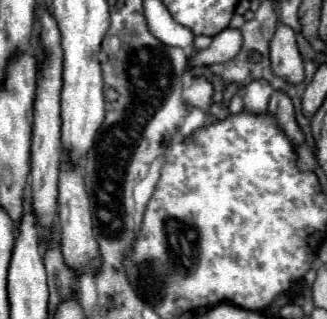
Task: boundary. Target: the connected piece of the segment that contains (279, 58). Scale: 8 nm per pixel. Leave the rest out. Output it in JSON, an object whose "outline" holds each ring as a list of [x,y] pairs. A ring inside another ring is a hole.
{"outline":[[[277,22],[277,30],[271,40],[271,68],[277,76],[281,76],[293,84],[303,82],[303,78],[305,78],[303,58],[297,50],[295,32],[281,22]]]}

